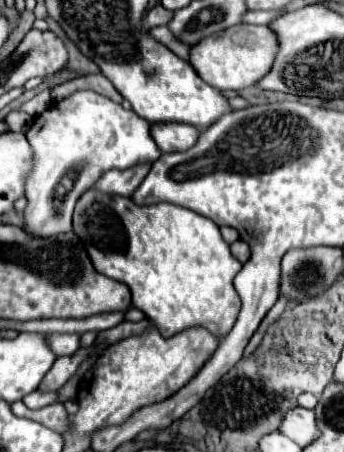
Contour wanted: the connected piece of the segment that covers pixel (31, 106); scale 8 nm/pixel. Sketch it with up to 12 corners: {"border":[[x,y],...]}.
{"border":[[50,90],[36,94],[20,110],[36,116],[50,104]]}

